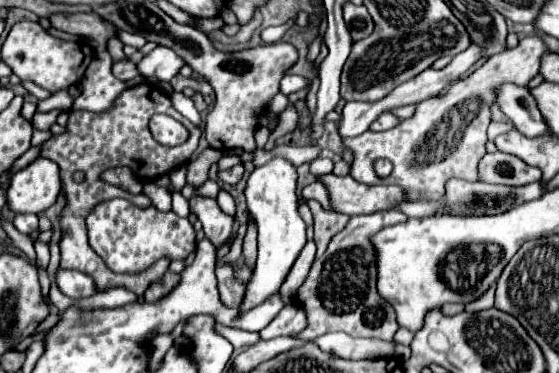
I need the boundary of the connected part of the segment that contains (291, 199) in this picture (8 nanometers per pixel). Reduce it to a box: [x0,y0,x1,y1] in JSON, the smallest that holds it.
[241,157,305,307]

